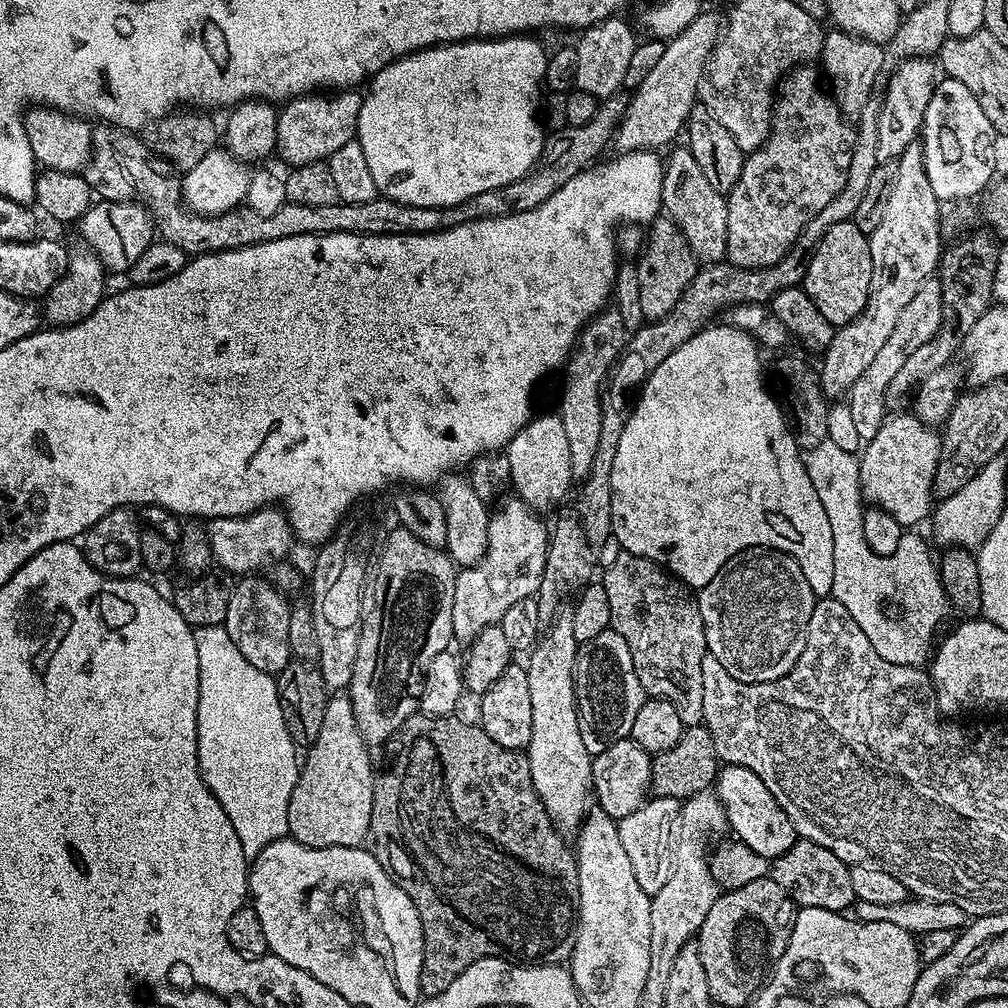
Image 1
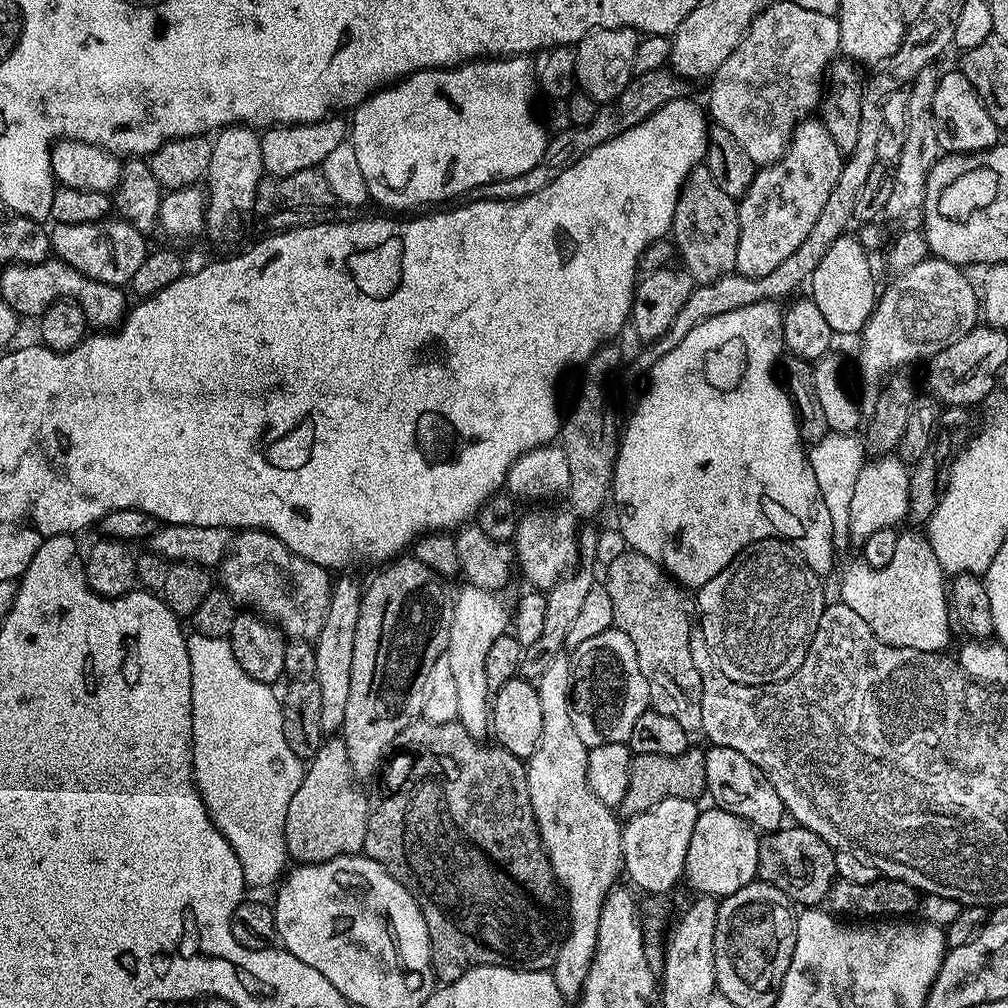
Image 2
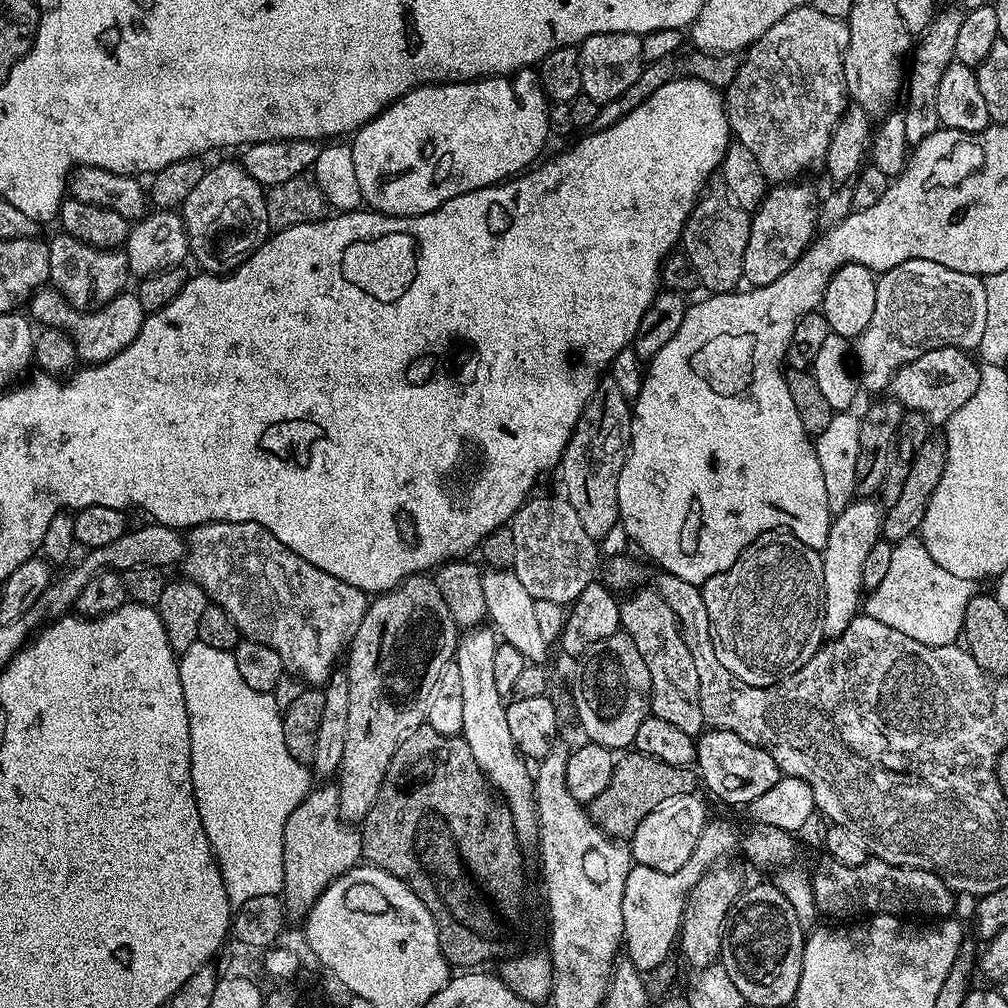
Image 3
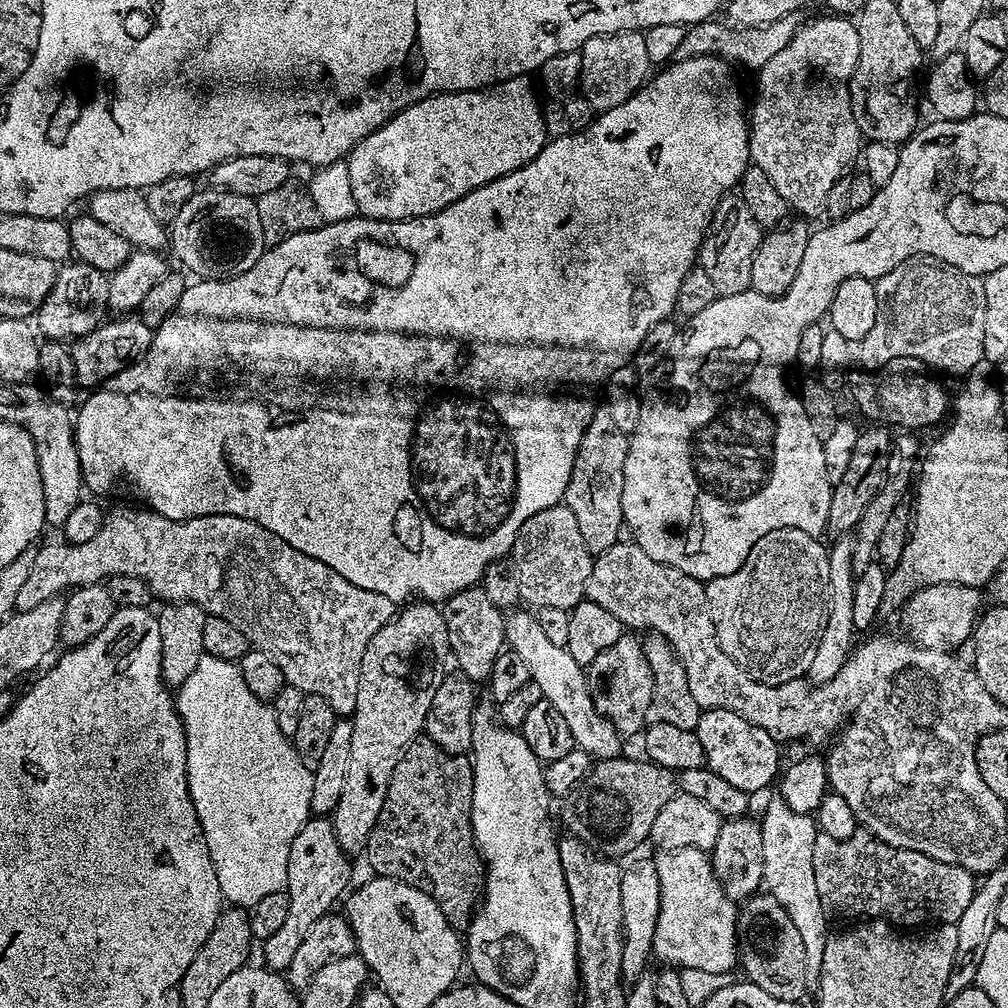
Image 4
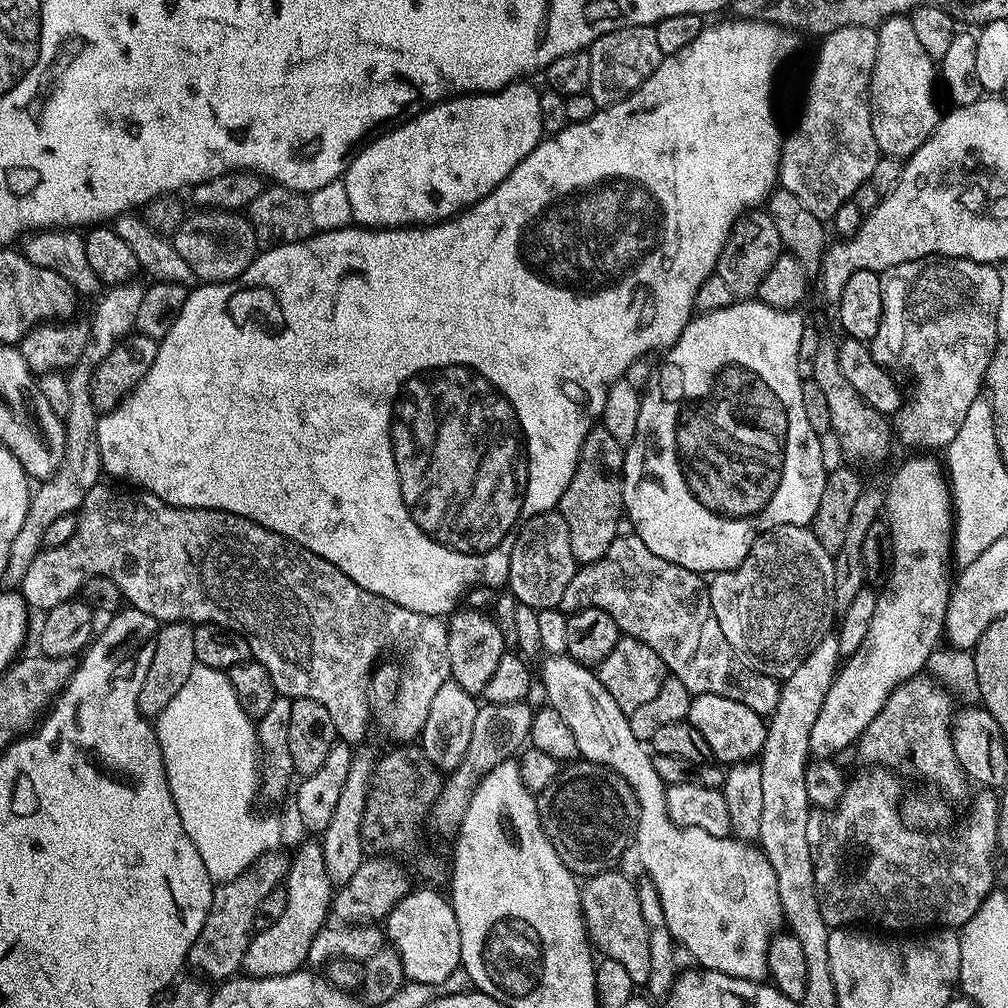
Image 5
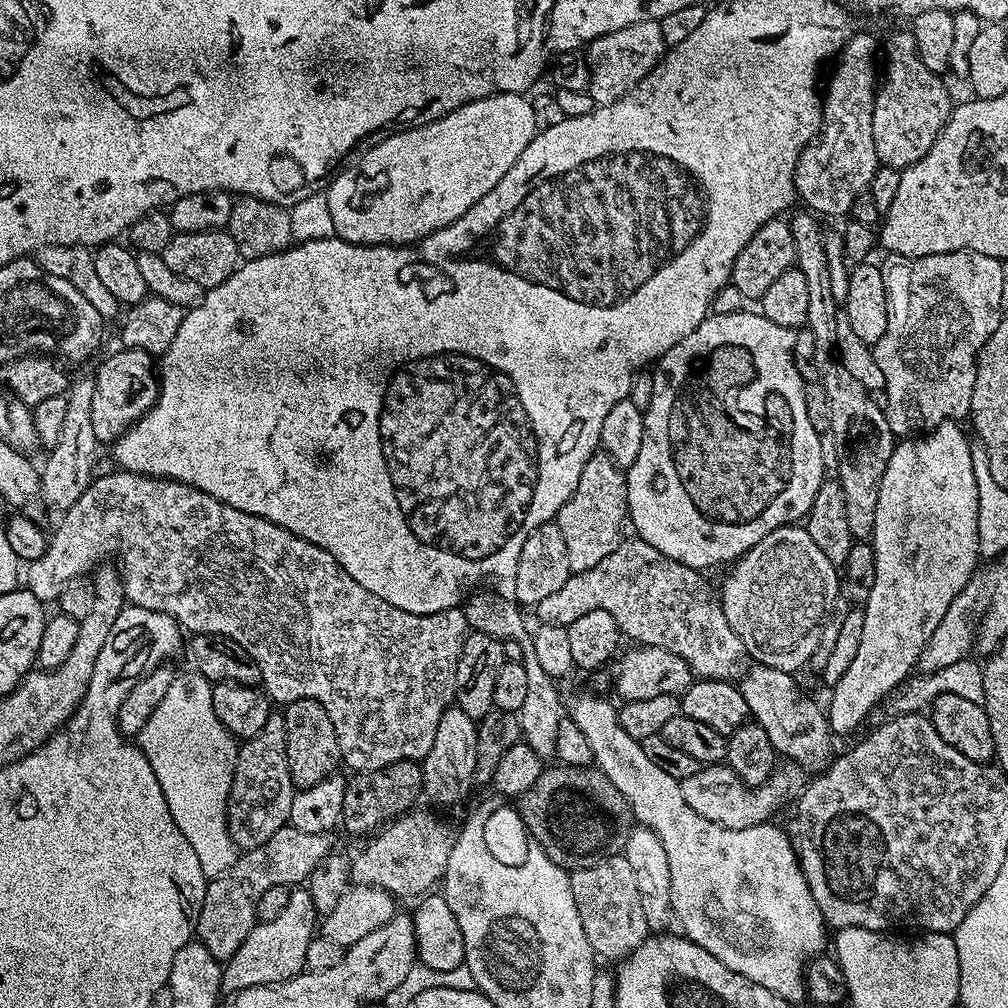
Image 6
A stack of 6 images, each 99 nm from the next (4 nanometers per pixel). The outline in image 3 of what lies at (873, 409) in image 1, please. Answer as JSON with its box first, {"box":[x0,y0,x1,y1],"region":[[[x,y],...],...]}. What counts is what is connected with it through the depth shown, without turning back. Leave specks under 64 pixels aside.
{"box":[854,260,986,393],"region":[[[907,260],[876,281],[874,318],[854,340],[863,391],[883,393],[892,376],[915,356],[935,348],[976,350],[986,331],[986,286],[981,277],[962,274],[929,260]]]}

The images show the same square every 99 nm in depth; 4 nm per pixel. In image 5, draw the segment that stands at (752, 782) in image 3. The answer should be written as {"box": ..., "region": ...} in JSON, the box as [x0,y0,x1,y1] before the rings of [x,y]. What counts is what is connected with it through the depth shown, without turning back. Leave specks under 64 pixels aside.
{"box":[687,694,768,766],"region":[[[722,694],[693,696],[687,723],[692,724],[702,738],[706,738],[713,757],[724,766],[755,761],[768,737],[765,717],[750,710],[750,706],[742,706],[742,702],[734,702],[734,698],[722,698]]]}

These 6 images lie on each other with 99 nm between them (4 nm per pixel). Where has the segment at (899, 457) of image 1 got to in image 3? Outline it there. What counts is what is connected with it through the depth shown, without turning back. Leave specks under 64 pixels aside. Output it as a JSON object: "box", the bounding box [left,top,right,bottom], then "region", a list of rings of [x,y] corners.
{"box":[820,498,882,637],"region":[[[872,498],[853,499],[832,517],[830,534],[826,534],[826,546],[822,549],[822,582],[824,583],[824,607],[820,617],[820,630],[825,637],[840,636],[846,626],[862,608],[862,562],[870,554],[870,546],[882,536],[882,508]]]}

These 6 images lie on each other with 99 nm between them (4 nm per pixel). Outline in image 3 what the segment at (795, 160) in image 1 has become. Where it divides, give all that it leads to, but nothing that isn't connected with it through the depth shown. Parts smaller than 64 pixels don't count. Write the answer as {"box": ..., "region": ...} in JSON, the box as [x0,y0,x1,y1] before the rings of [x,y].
{"box":[742,182,820,288],"region":[[[780,182],[769,187],[764,201],[751,213],[750,242],[746,242],[746,258],[742,258],[744,280],[749,285],[761,288],[770,282],[778,282],[818,232],[820,209],[818,195],[804,182]]]}

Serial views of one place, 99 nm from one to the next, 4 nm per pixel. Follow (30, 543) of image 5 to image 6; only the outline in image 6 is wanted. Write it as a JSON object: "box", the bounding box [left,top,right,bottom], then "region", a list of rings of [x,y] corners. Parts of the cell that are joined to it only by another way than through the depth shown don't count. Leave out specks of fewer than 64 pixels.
{"box":[40,366,98,510],"region":[[[88,366],[81,372],[71,373],[66,395],[66,419],[62,422],[62,434],[58,442],[47,453],[48,461],[40,472],[40,494],[45,505],[59,510],[67,510],[71,504],[78,502],[78,498],[94,479],[92,467],[96,464],[96,447],[98,441],[94,434],[94,426],[90,426],[90,402],[94,398],[96,389],[96,373]]]}

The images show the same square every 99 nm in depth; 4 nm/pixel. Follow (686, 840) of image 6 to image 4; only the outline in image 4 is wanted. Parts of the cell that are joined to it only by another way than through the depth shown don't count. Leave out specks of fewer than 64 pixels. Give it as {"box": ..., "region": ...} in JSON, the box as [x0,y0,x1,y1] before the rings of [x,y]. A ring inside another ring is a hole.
{"box":[504,610,738,973],"region":[[[512,610],[504,617],[504,639],[507,647],[522,658],[528,671],[529,681],[536,684],[543,696],[562,714],[566,726],[570,726],[573,745],[579,751],[588,753],[596,760],[609,760],[621,755],[622,737],[616,732],[609,720],[599,716],[592,706],[592,699],[588,694],[588,678],[585,669],[574,658],[570,658],[568,649],[564,646],[554,646],[550,638],[538,626],[535,615],[531,611],[520,612]],[[674,848],[661,851],[659,855],[660,857],[655,857],[654,863],[656,865],[658,882],[660,883],[660,909],[658,910],[656,929],[654,930],[654,938],[652,939],[651,955],[653,957],[657,956],[660,960],[665,960],[663,962],[665,965],[677,970],[681,968],[703,968],[706,965],[711,972],[731,973],[733,971],[732,967],[736,968],[738,964],[736,936],[738,904],[737,901],[731,900],[730,897],[725,894],[723,886],[718,882],[718,878],[712,869],[709,853],[702,848]]]}

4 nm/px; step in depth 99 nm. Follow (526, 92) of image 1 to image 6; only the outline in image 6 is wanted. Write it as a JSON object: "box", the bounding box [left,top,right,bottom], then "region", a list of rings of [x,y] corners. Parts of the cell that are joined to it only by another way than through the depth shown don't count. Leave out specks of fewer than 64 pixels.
{"box":[326,92,537,246],"region":[[[498,92],[455,108],[428,124],[418,124],[385,136],[371,145],[367,149],[369,152],[353,168],[337,171],[336,181],[334,176],[327,185],[326,195],[330,218],[334,218],[335,235],[351,244],[412,246],[425,240],[430,233],[462,218],[462,214],[466,214],[482,194],[490,194],[490,190],[506,178],[506,170],[522,158],[522,150],[530,146],[537,131],[531,99],[518,92]]]}

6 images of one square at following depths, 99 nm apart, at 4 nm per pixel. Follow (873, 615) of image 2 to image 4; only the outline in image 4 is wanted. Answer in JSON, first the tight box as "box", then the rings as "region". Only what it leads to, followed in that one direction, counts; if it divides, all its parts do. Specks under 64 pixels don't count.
{"box":[906,583,981,651],"region":[[[954,583],[926,584],[920,588],[906,606],[906,622],[913,634],[911,637],[924,648],[957,651],[958,646],[971,639],[981,607],[980,592],[975,587]]]}

